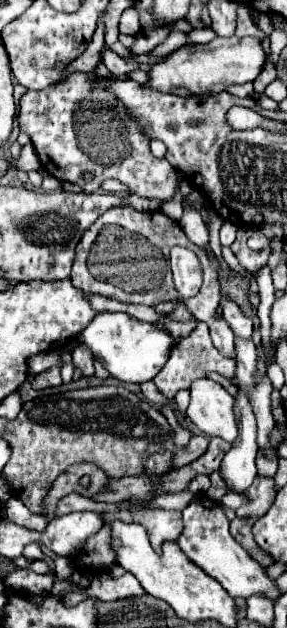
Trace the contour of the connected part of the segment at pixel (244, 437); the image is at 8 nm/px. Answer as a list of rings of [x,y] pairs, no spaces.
[[[244,393],[238,395],[236,399],[236,411],[238,411],[238,439],[232,443],[232,449],[224,455],[224,465],[220,465],[220,475],[232,493],[242,493],[246,491],[254,479],[256,479],[256,453],[258,453],[258,443],[256,443],[256,421],[254,413],[250,407],[250,401]]]

